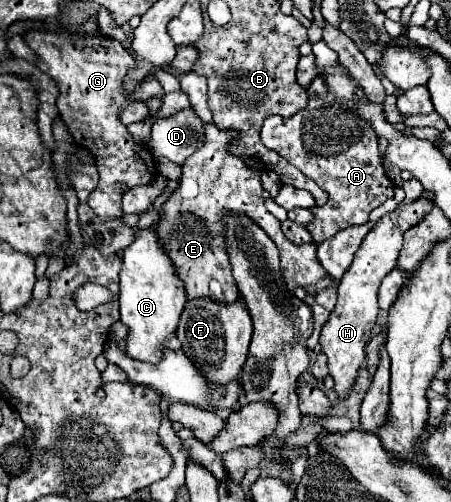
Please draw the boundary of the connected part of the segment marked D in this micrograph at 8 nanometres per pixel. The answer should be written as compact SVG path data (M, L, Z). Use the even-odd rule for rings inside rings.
M185 108L153 122L149 148L153 156L169 158L181 166L197 148L201 148L205 138L203 132L201 118L191 108Z

